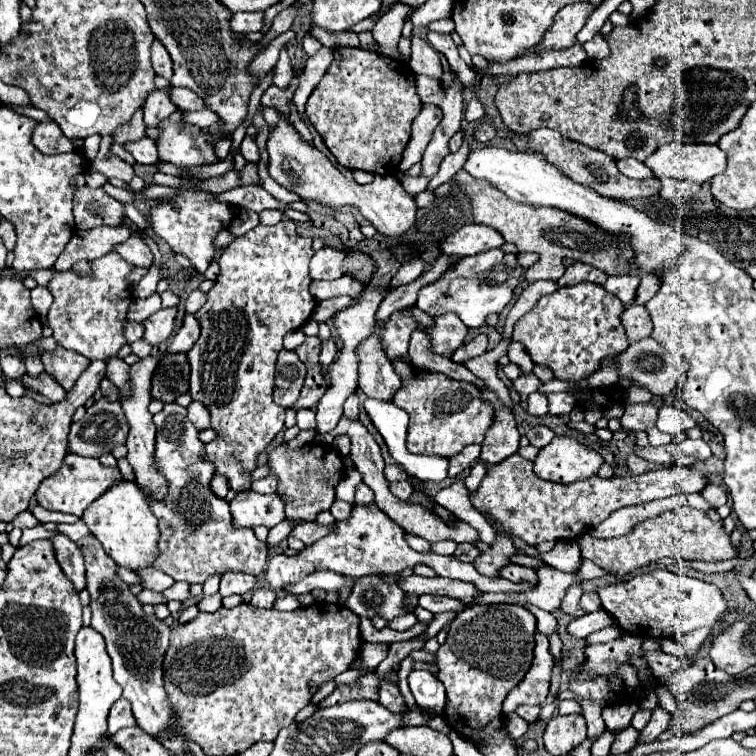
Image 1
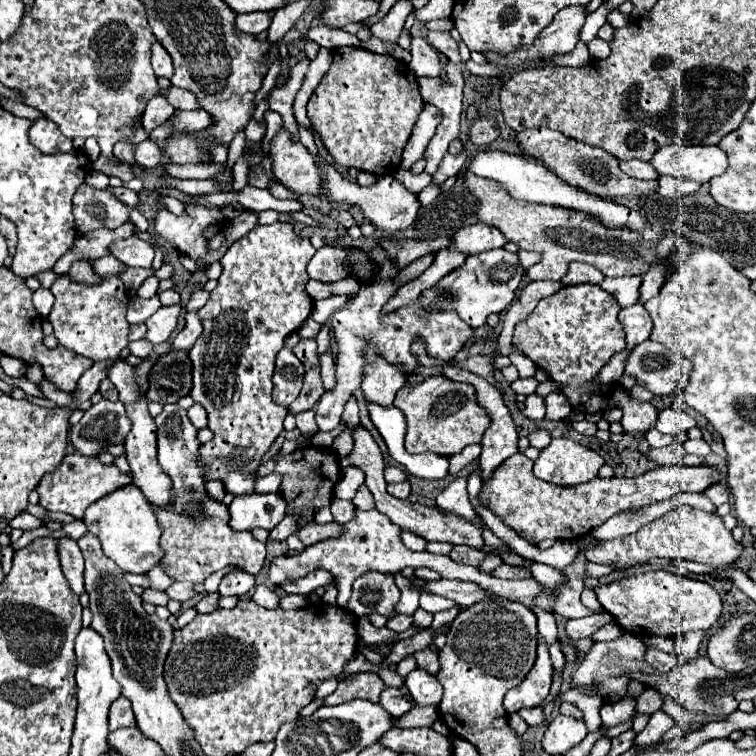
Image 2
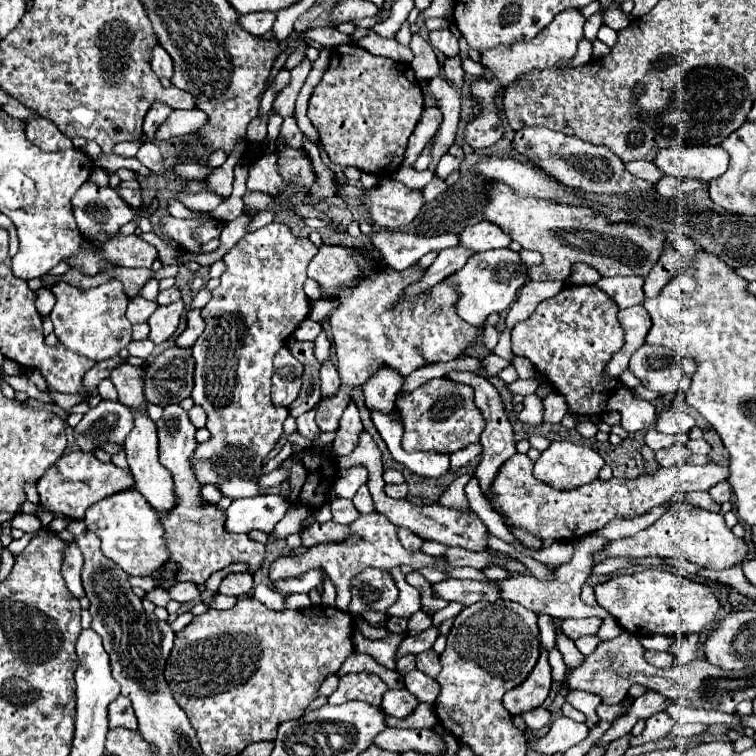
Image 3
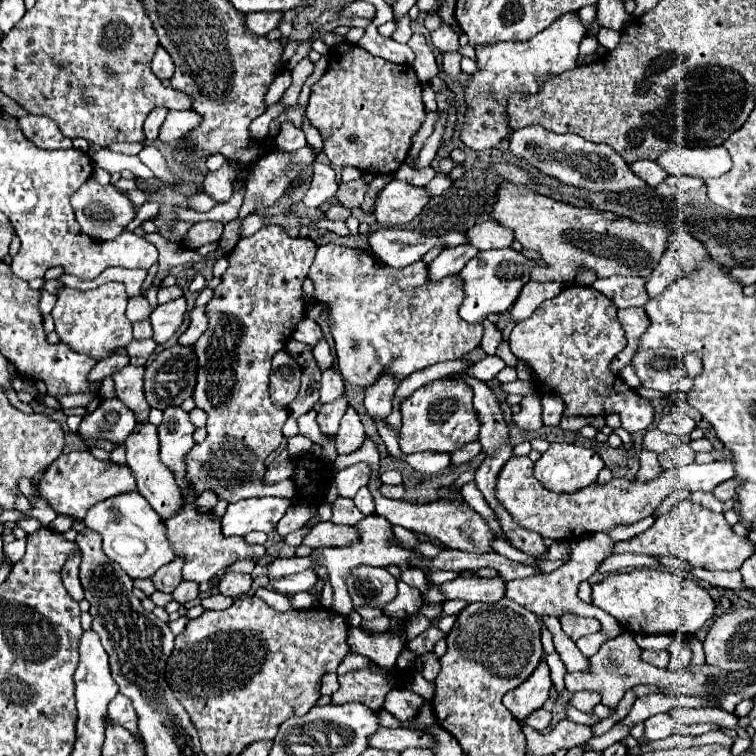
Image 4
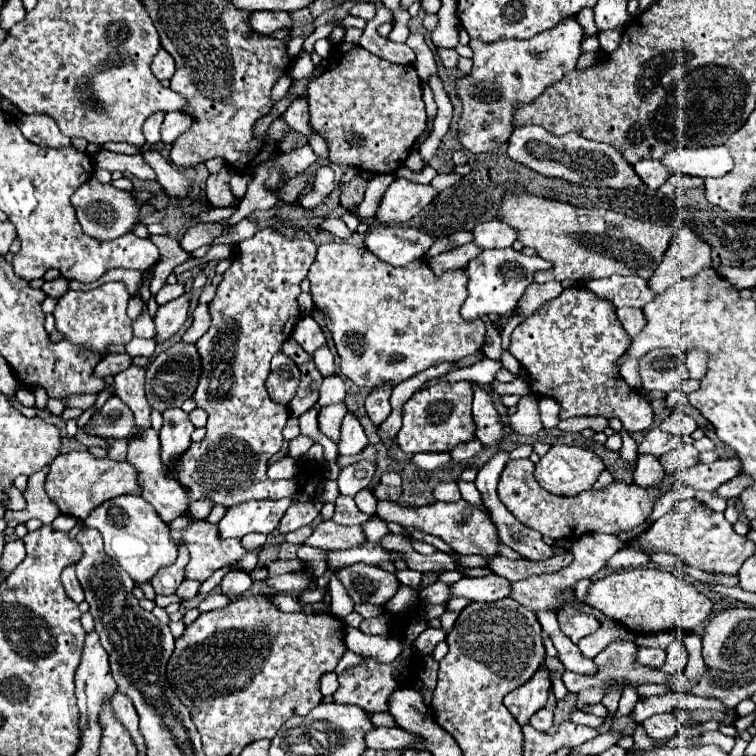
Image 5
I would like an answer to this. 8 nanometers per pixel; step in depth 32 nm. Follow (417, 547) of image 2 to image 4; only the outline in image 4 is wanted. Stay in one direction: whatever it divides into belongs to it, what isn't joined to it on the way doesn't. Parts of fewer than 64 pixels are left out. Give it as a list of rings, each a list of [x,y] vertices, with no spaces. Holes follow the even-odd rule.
[[[392,525],[394,534],[406,549],[414,550],[419,543],[414,533],[398,525]]]

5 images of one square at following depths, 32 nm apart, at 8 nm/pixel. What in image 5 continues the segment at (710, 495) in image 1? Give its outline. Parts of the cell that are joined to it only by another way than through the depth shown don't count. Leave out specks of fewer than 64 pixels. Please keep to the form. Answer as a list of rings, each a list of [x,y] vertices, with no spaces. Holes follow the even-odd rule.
[[[736,476],[734,480],[722,484],[716,492],[718,492],[722,498],[734,498],[734,496],[738,498],[740,492],[742,492],[744,488],[748,488],[750,484],[752,484],[752,478],[750,478],[750,476]]]

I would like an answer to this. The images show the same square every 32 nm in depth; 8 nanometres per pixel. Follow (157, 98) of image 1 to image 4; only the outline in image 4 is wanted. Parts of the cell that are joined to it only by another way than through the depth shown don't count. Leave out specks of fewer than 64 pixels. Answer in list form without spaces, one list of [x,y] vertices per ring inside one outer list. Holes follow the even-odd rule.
[[[158,108],[158,110],[152,110],[152,112],[148,114],[148,118],[146,118],[146,122],[144,122],[144,136],[146,136],[148,142],[158,140],[158,130],[160,130],[166,114],[168,114],[166,108]]]

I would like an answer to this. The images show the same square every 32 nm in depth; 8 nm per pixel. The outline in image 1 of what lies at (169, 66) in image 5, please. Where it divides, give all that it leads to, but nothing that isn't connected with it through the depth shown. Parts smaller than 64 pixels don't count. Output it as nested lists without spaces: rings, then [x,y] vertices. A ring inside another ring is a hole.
[[[154,40],[152,44],[152,66],[154,66],[154,72],[158,76],[164,76],[164,78],[172,78],[172,60],[170,60],[170,54],[166,52],[166,48]]]

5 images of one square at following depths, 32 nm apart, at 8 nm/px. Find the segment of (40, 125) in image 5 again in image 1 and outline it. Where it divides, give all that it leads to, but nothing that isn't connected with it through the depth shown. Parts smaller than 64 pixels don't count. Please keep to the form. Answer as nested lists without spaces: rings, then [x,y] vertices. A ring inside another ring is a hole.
[[[38,122],[36,130],[32,132],[32,144],[42,154],[62,154],[74,150],[72,140],[60,132],[56,122]]]

